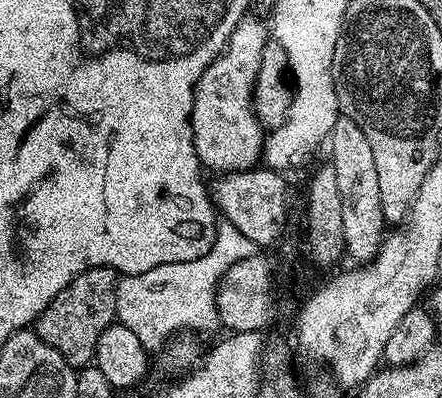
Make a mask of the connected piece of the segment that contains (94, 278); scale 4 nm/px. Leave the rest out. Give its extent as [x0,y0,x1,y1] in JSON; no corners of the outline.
[33,266,117,368]

